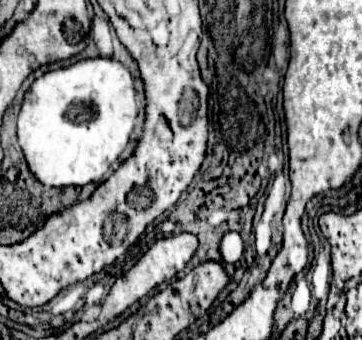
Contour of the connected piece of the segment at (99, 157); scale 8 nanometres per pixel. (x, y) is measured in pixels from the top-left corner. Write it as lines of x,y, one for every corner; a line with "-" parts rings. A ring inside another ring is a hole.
104,57
46,71
24,95
18,113
18,145
34,177
48,187
100,183
124,151
138,115
130,71

